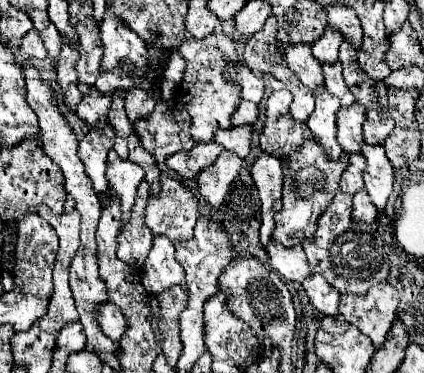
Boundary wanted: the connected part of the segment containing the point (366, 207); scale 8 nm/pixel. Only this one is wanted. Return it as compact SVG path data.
M360 190L360 192L354 194L352 218L354 218L354 222L366 222L366 224L374 224L376 222L378 212L374 210L374 204L370 202L370 196L366 194L366 190Z

